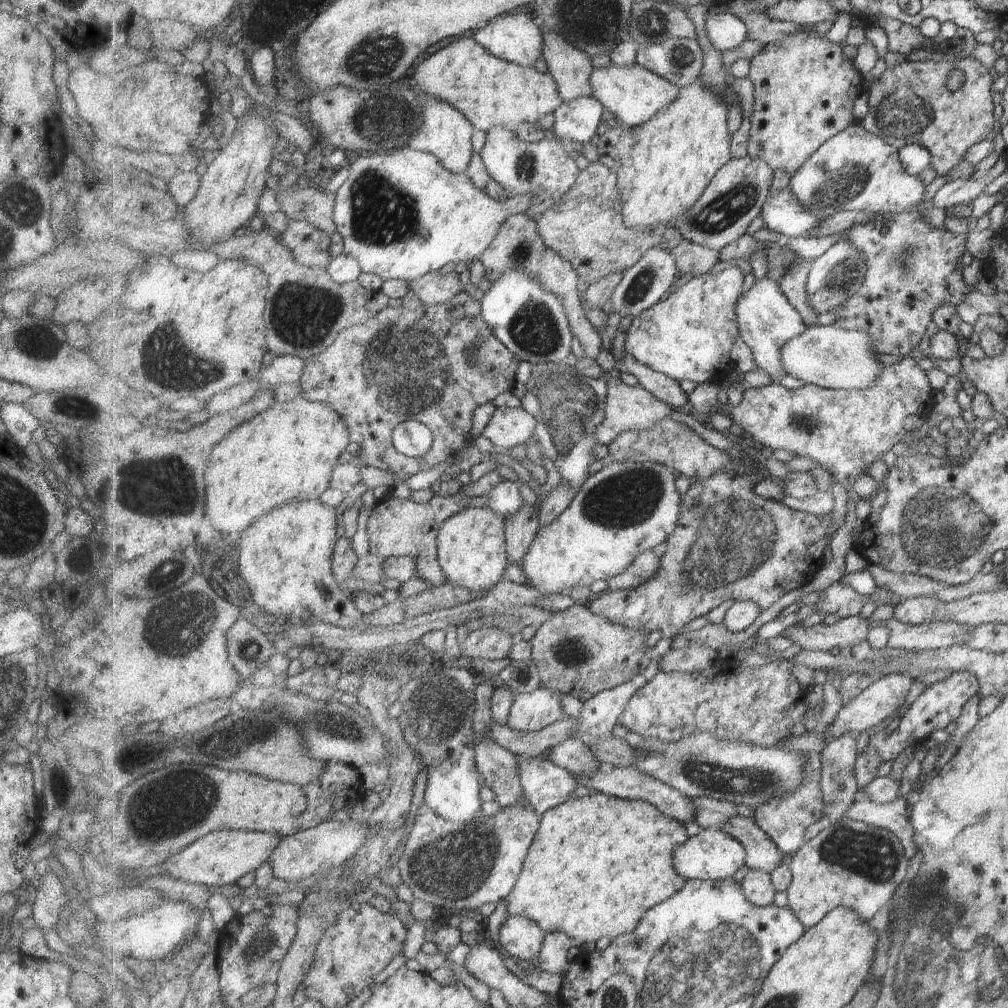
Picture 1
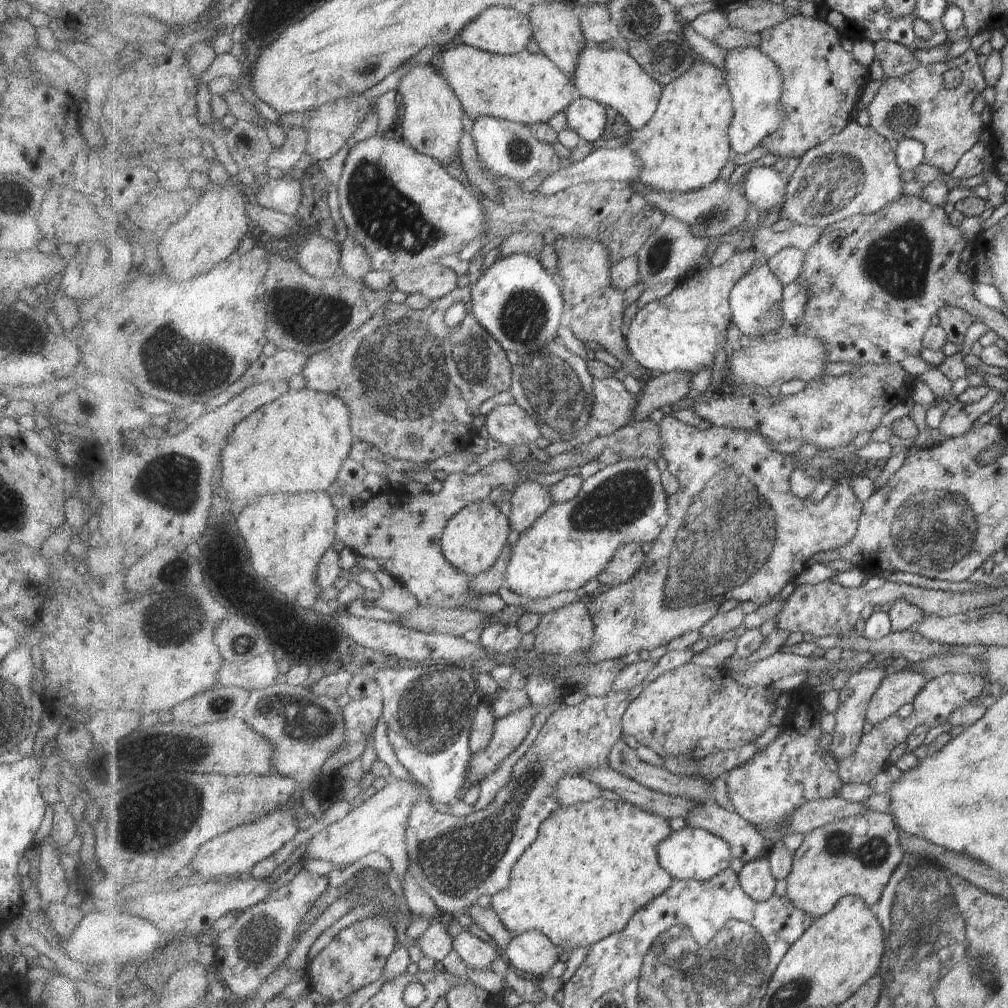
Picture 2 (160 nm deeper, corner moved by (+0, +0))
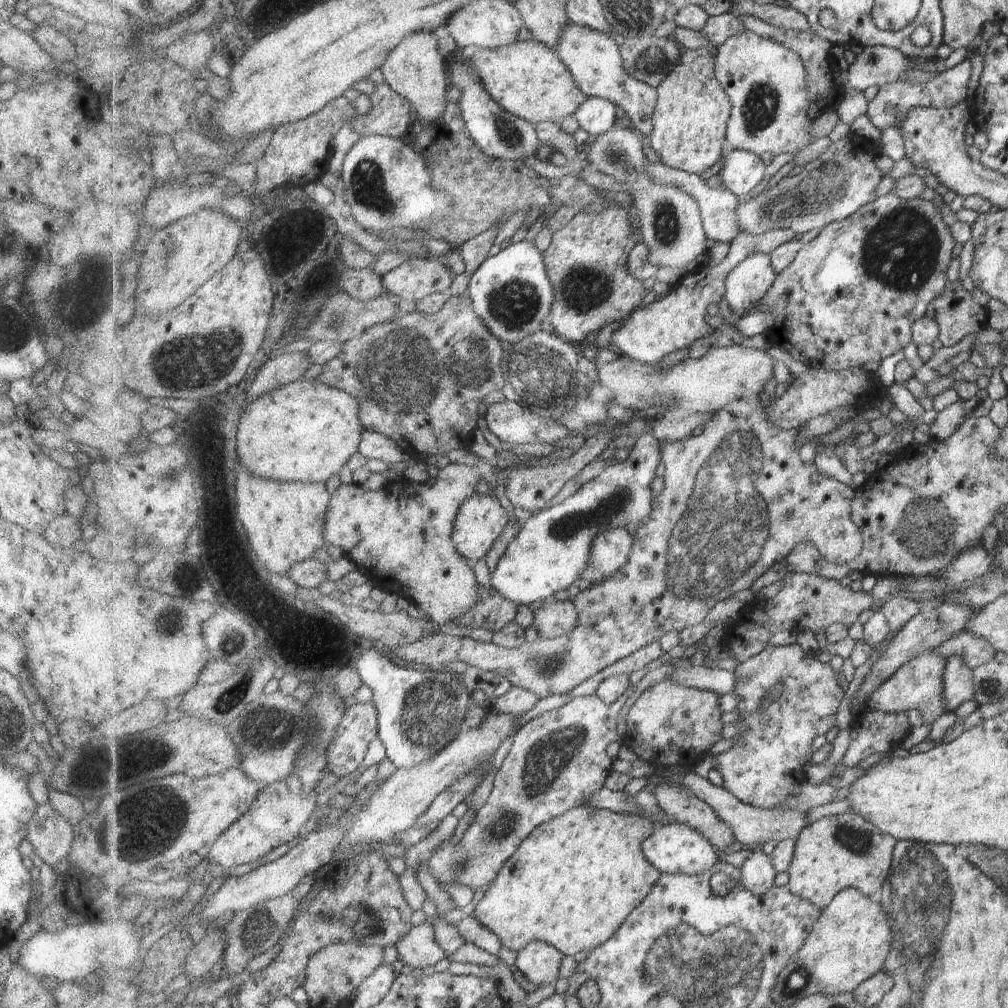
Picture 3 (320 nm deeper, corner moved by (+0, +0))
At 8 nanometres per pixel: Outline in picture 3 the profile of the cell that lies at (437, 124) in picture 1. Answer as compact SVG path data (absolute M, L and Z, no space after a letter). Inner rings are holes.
M417 31L407 35L402 43L387 55L380 71L385 82L389 83L401 96L407 97L413 105L414 118L425 123L443 125L443 115L449 107L447 90L450 88L447 59L437 50L440 33Z

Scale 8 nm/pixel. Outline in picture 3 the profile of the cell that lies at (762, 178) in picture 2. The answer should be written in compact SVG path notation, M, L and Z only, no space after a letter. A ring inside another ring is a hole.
M728 146L720 160L722 167L717 175L737 196L749 195L765 176L765 164L758 154L740 151Z

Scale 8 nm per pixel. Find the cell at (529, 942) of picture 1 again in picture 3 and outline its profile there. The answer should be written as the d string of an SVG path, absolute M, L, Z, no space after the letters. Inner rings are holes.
M533 941L519 953L516 969L529 982L543 987L559 980L563 959L564 954L558 948Z

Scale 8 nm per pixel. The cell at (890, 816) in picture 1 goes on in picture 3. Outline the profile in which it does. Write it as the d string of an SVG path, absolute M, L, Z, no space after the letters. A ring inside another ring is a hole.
M693 772L686 774L679 782L672 785L679 785L690 790L695 796L704 800L714 808L714 811L733 829L737 840L744 846L748 844L762 845L767 840L773 840L775 843L785 839L797 839L800 832L807 826L805 822L806 811L792 811L775 807L774 809L762 809L753 805L745 804L727 789L715 786L709 779L697 776Z

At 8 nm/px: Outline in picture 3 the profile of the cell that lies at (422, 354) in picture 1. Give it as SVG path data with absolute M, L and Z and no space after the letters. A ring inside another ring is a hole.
M467 294L462 297L451 296L445 306L435 314L415 311L414 313L404 312L397 320L390 323L381 323L366 330L359 338L350 340L344 351L336 359L325 364L322 374L319 376L325 384L344 390L354 396L360 404L360 419L365 428L380 432L394 440L405 452L411 456L424 460L428 456L447 456L457 449L469 449L473 444L473 432L477 430L479 420L479 406L483 398L495 390L503 390L505 375L501 372L501 358L506 350L501 346L502 341L491 332L490 328L483 322L483 319L475 310L471 297Z

